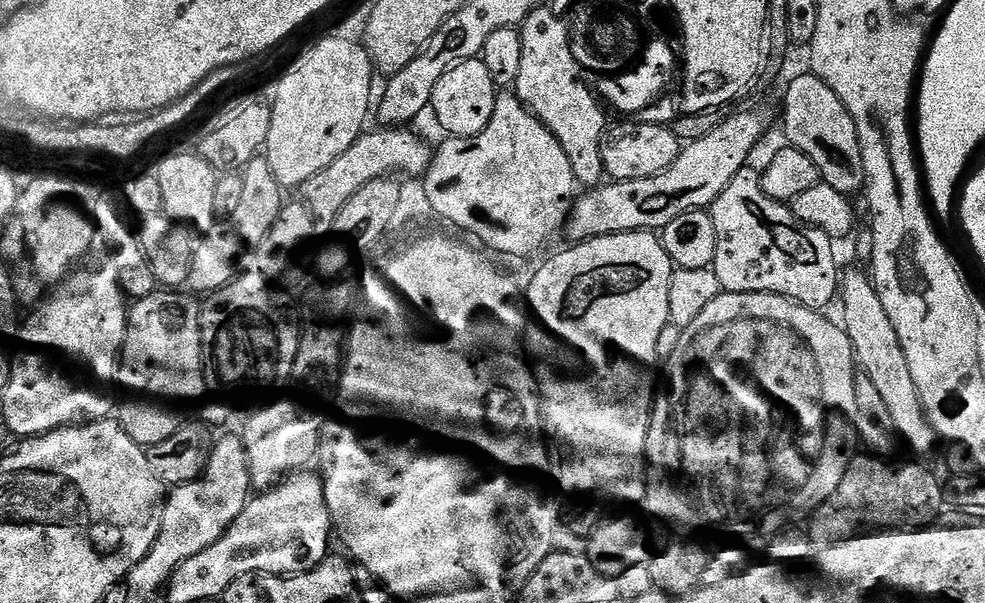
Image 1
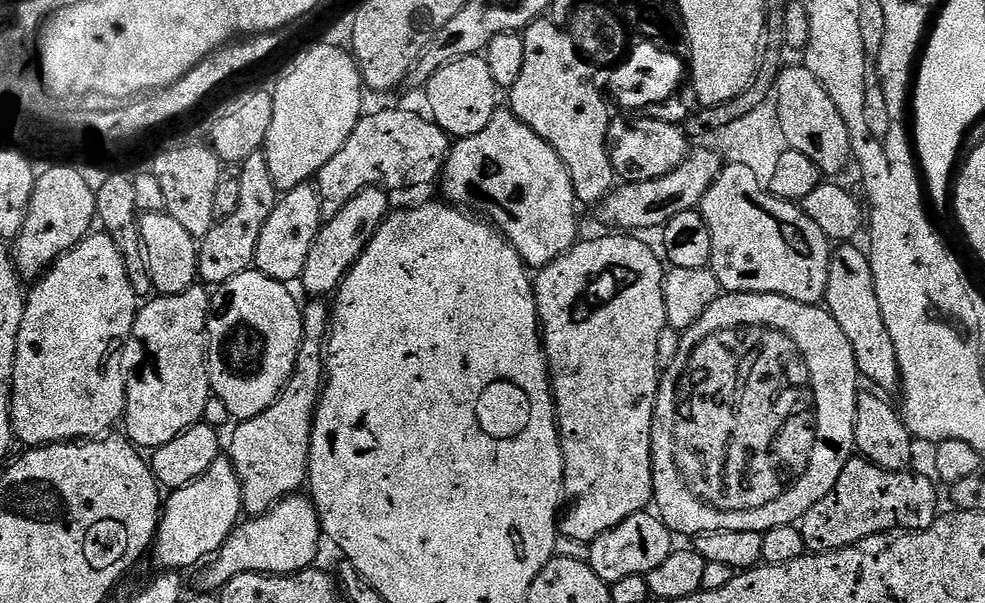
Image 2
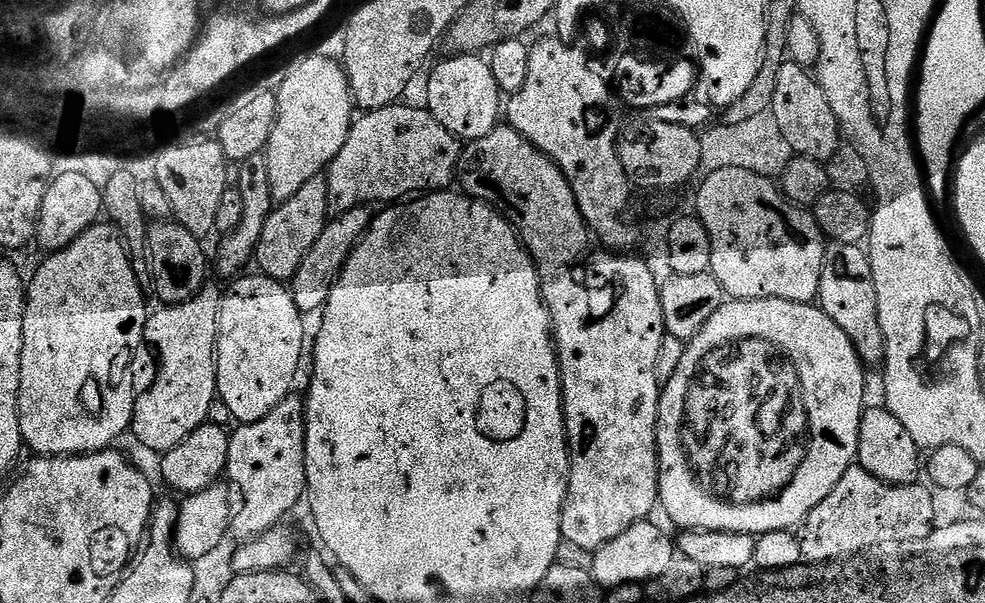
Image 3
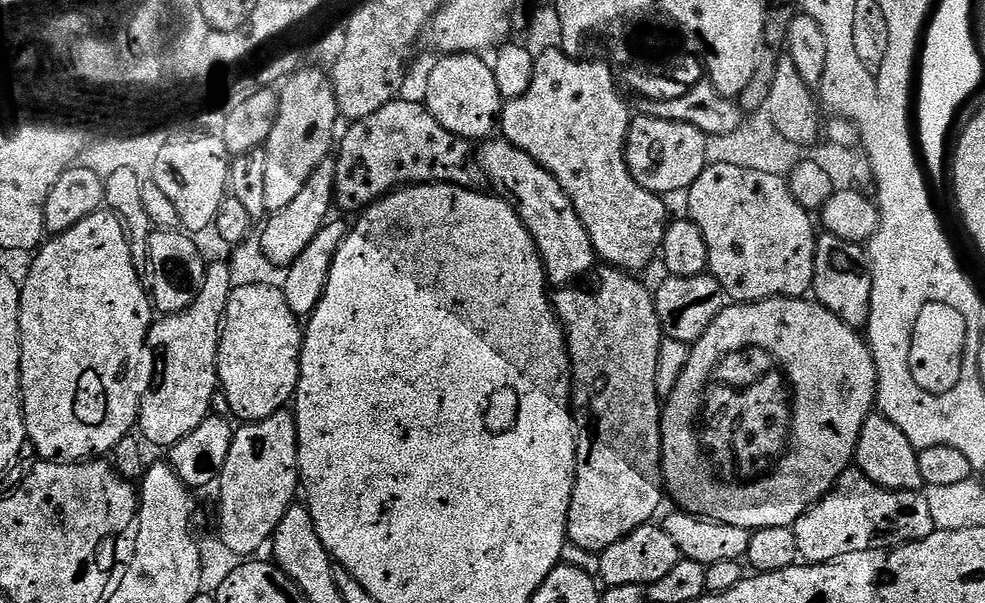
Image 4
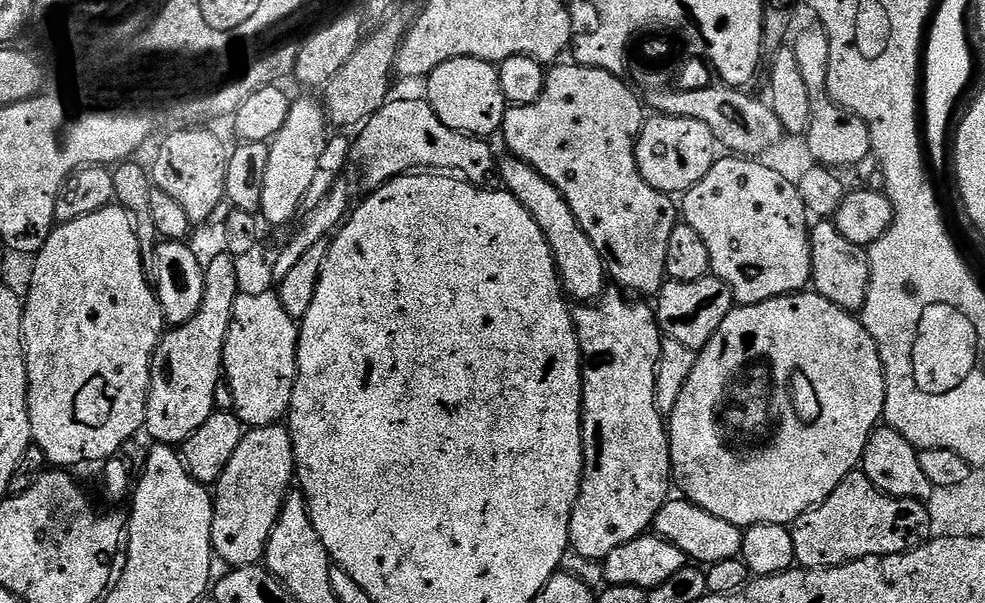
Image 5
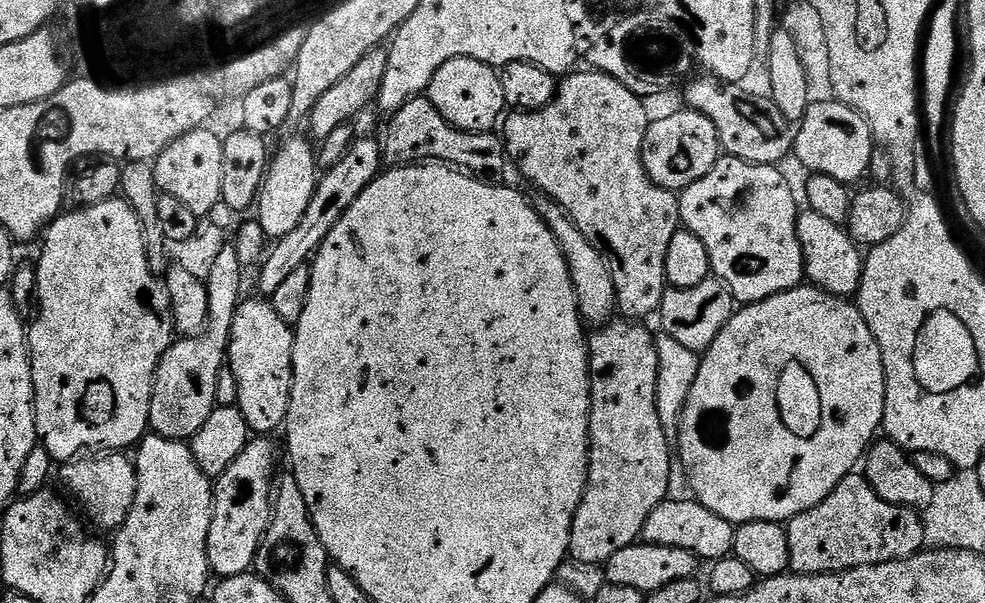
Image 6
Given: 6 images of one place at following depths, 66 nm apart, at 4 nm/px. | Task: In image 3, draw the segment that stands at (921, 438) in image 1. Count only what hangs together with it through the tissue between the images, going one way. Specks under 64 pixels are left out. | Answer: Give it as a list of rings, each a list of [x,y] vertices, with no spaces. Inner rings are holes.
[[[832,242],[825,247],[818,306],[831,318],[834,326],[838,326],[838,330],[842,330],[842,334],[852,340],[865,365],[883,365],[886,342],[878,322],[878,294],[874,290],[870,258],[860,244]]]

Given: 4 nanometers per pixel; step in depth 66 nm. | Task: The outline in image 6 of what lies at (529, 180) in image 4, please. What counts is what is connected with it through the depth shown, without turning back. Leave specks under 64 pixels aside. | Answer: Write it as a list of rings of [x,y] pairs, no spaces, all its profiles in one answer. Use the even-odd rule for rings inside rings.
[[[540,198],[535,201],[536,213],[546,222],[546,226],[554,234],[554,238],[560,244],[560,249],[564,251],[568,265],[570,266],[570,276],[576,287],[576,297],[580,307],[580,315],[592,326],[603,326],[617,315],[618,305],[616,303],[616,287],[614,286],[614,274],[608,265],[608,259],[588,241],[586,234],[574,226],[574,222],[552,200]]]

